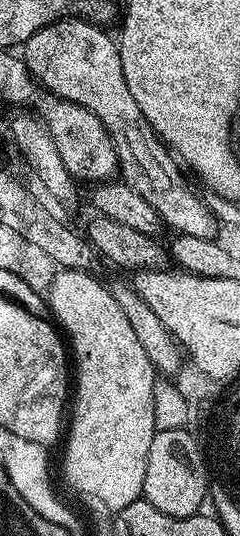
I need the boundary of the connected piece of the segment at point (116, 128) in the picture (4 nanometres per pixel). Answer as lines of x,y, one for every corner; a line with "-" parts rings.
73,20
53,21
25,41
23,60
29,74
44,92
82,105
100,119
113,140
119,173
125,184
139,191
139,195
143,195
143,199
155,211
159,211
162,222
168,228
170,225
174,234
216,238
219,229
217,218
206,202
201,197
197,198
196,191
185,182
181,174
182,166
165,142
145,122
143,111
139,111
139,103
135,103
135,95
131,95
131,87
127,87
127,79
123,79
118,42
114,38
112,41
104,28
92,22

